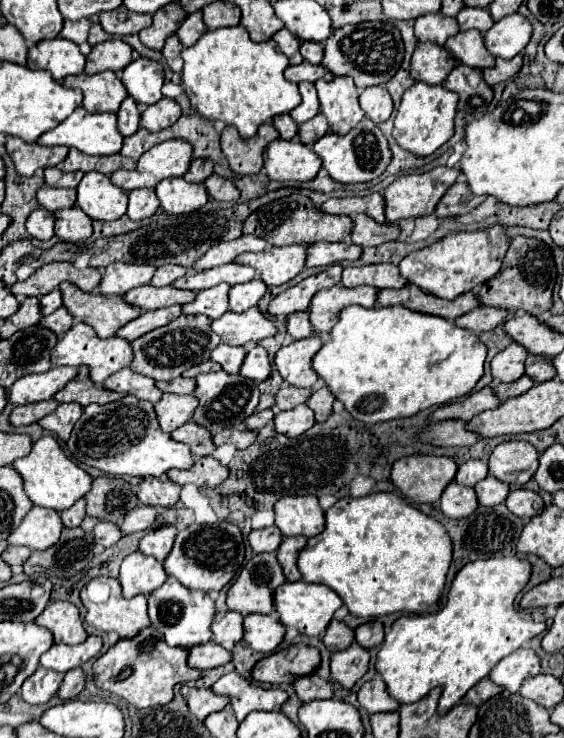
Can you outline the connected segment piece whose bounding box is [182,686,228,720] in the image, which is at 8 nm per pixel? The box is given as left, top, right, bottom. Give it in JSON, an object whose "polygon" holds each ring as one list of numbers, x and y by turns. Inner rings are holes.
{"polygon":[[182,688,182,694,184,694,184,700,190,708,190,712,198,718,198,720,204,720,208,714,212,712,218,712,218,710,224,710,224,706,228,704,226,696,218,696,210,690,200,690,200,688]]}

